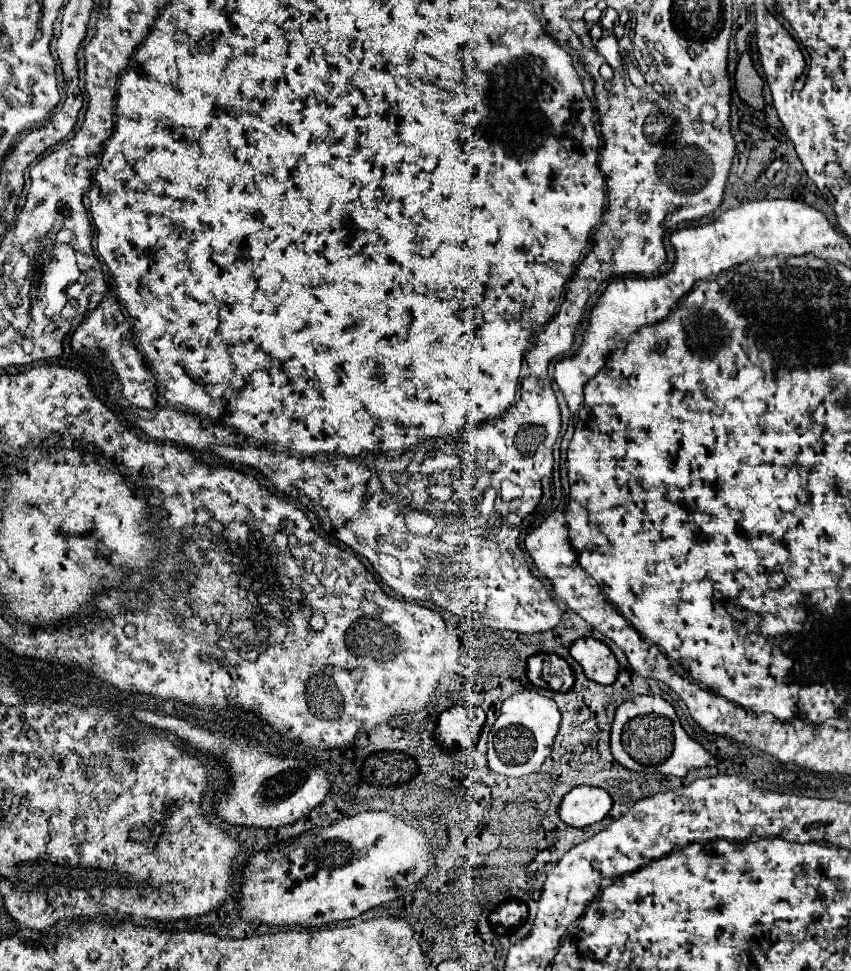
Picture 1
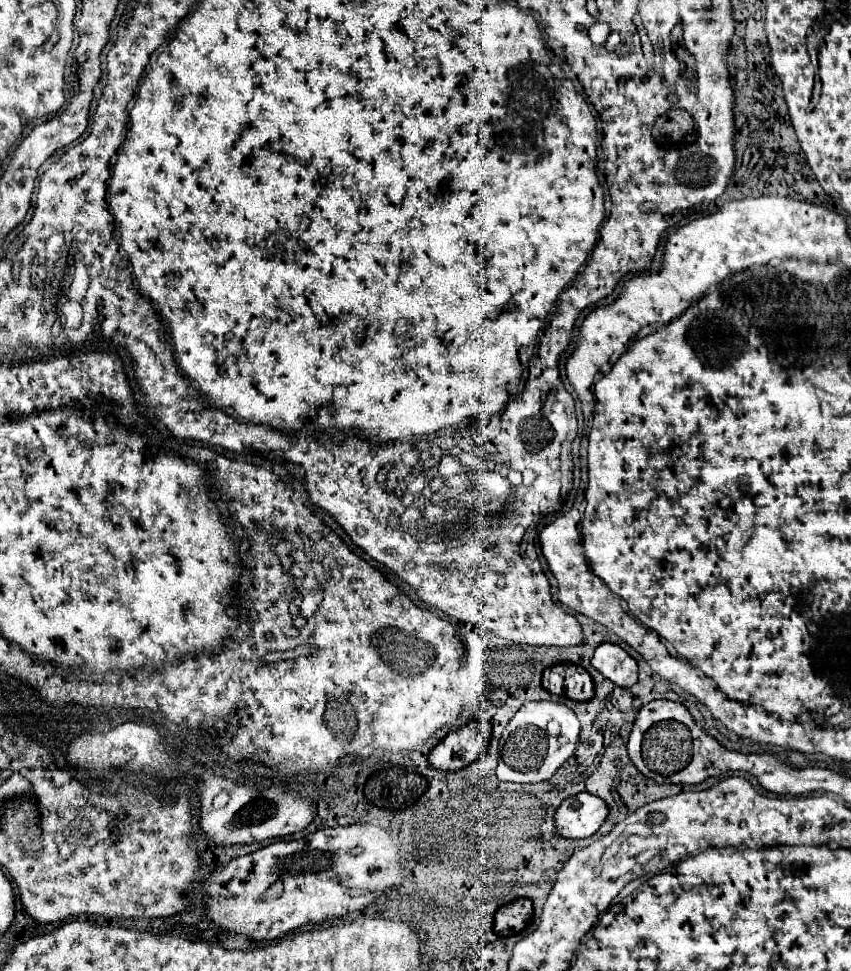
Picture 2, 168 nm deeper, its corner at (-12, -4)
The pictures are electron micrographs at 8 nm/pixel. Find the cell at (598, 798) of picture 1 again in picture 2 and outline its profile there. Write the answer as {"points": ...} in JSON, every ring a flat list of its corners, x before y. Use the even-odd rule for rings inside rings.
{"points":[[579,793,565,799,553,815,557,835,565,839,591,837,605,821,609,809,597,795]]}

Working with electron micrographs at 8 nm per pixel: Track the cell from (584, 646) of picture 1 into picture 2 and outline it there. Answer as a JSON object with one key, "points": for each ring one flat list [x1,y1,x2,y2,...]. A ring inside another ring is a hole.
{"points":[[601,643,595,649,591,665,619,687,631,687,637,683,637,675,639,675,637,663,619,645]]}

